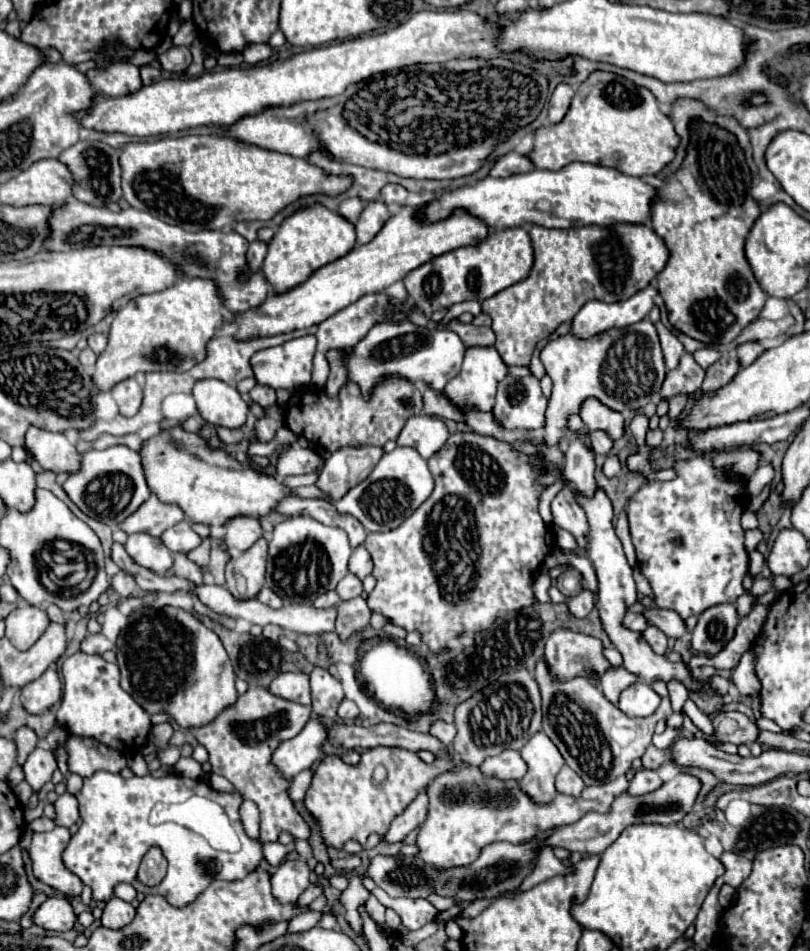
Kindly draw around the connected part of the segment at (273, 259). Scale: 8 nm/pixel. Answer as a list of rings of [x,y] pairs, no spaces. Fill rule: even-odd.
[[[323,204],[299,208],[281,222],[279,230],[267,244],[263,274],[275,292],[285,292],[301,284],[301,280],[307,280],[317,268],[345,256],[353,246],[355,246],[355,226],[341,214],[325,208]]]

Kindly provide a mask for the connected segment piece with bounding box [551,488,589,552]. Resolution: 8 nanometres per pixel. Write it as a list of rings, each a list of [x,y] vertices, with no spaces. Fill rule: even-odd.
[[[561,488],[557,492],[557,496],[551,502],[551,512],[553,512],[553,522],[557,526],[569,530],[577,538],[577,542],[581,546],[581,552],[583,552],[585,544],[587,544],[589,524],[587,524],[583,508],[575,502],[573,492],[569,488]]]

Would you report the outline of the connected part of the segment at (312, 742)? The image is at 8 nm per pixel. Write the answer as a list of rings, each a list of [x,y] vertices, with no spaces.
[[[311,718],[295,738],[279,744],[273,754],[273,764],[283,772],[285,778],[291,780],[301,770],[311,768],[317,760],[321,760],[321,744],[327,740],[329,726],[319,718]]]

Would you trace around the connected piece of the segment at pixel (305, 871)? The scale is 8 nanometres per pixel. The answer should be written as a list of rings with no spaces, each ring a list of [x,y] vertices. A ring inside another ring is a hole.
[[[297,858],[297,860],[281,862],[281,866],[271,876],[273,896],[283,904],[295,902],[303,894],[303,890],[311,884],[309,874],[311,870],[305,860]]]

